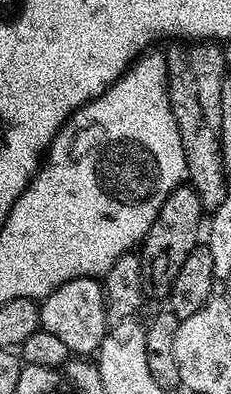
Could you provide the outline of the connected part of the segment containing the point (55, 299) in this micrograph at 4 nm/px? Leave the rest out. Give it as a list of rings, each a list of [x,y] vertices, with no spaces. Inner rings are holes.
[[[80,277],[60,285],[40,303],[41,330],[52,333],[63,345],[68,345],[71,356],[90,357],[104,341],[108,330],[106,295],[97,278]]]

